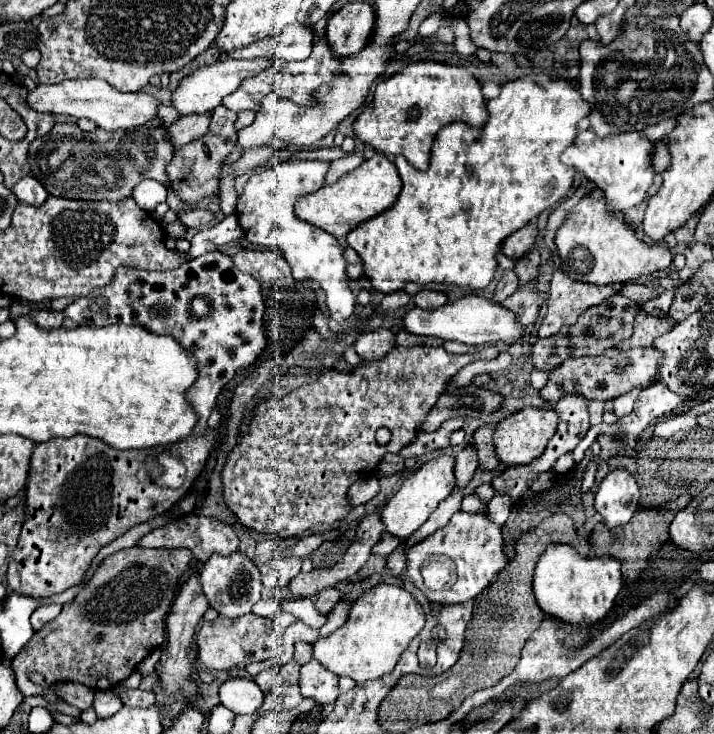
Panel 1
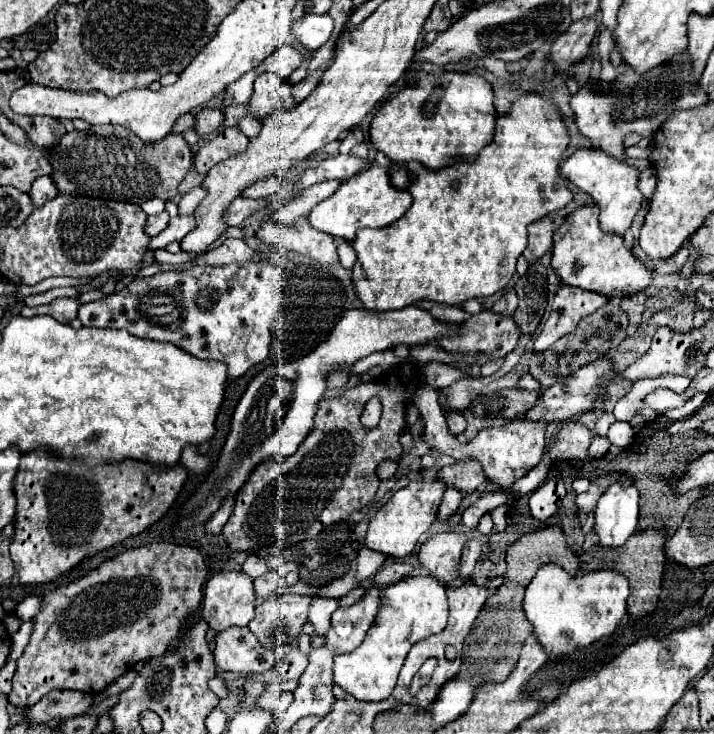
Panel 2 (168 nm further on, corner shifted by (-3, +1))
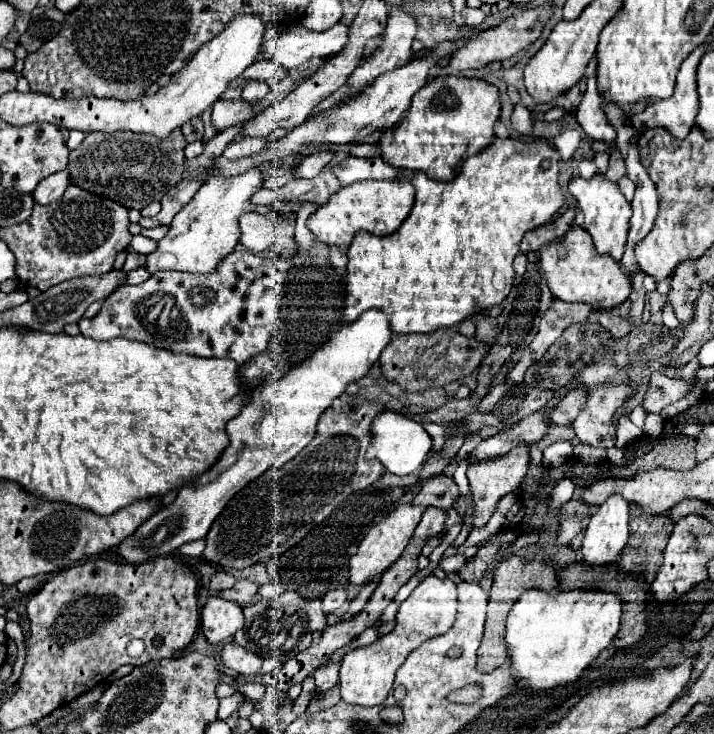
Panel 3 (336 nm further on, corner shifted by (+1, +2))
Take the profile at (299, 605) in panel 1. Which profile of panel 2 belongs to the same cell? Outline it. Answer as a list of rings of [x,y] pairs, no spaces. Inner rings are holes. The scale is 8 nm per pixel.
[[[314,598],[312,600],[312,606],[310,606],[310,614],[308,614],[308,620],[312,622],[314,630],[318,634],[324,636],[324,632],[328,632],[328,626],[330,626],[330,618],[332,618],[332,612],[338,608],[338,602],[334,598]]]

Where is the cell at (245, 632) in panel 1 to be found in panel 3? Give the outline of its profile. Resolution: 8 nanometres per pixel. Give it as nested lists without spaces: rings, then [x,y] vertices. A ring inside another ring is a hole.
[[[226,643],[222,649],[222,663],[224,667],[232,669],[240,675],[258,675],[262,669],[262,659],[254,653],[248,653],[246,649],[240,649],[234,643]]]

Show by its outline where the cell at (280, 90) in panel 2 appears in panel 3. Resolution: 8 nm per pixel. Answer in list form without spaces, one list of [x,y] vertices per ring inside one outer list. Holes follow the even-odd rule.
[[[250,81],[242,89],[242,99],[248,103],[258,103],[268,95],[268,91],[270,91],[270,87],[264,81]]]

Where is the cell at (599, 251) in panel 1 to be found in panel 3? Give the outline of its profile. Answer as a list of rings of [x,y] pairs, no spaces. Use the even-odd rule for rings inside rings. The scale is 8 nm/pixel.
[[[576,225],[570,227],[560,241],[552,241],[538,249],[538,261],[546,275],[548,289],[560,301],[588,303],[594,311],[608,311],[624,303],[632,291],[630,279],[624,275],[622,265],[614,263],[610,257],[600,257],[588,233]]]

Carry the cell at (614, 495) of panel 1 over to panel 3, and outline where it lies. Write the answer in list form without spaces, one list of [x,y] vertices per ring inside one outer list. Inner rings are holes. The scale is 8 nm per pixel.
[[[612,495],[602,503],[584,531],[582,555],[588,565],[616,565],[628,541],[628,503]]]

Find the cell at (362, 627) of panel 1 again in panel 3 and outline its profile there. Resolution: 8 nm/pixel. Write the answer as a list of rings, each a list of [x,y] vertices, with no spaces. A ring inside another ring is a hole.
[[[428,575],[412,591],[412,595],[400,605],[400,611],[396,615],[398,625],[390,635],[378,639],[376,643],[372,643],[368,647],[360,647],[360,649],[354,649],[352,653],[344,655],[342,667],[340,667],[342,699],[350,705],[364,705],[364,707],[382,705],[392,689],[394,673],[406,661],[406,657],[416,647],[420,647],[424,641],[444,635],[446,631],[452,629],[452,625],[456,621],[456,603],[458,603],[456,583],[450,579],[438,579],[434,575]]]

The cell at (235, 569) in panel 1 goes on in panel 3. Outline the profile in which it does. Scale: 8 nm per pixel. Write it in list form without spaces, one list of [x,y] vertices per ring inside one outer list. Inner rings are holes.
[[[212,595],[202,609],[200,621],[206,641],[210,645],[220,645],[224,641],[230,641],[234,633],[242,629],[244,615],[242,607],[238,607],[236,603]]]

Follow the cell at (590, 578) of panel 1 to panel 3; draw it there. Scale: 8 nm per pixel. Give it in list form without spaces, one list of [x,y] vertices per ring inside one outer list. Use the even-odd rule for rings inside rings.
[[[540,589],[524,591],[524,595],[514,603],[506,621],[504,639],[510,657],[512,679],[536,691],[574,683],[582,675],[582,671],[588,669],[592,661],[610,645],[610,641],[618,633],[620,615],[622,615],[622,601],[614,593],[604,593],[604,591],[560,593],[560,589],[554,589],[552,593],[544,593]]]

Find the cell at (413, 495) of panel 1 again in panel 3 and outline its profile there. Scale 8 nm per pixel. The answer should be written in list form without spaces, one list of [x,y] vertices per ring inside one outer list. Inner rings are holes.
[[[400,503],[382,523],[376,523],[368,533],[366,537],[362,539],[360,547],[358,547],[358,553],[350,559],[350,567],[348,567],[348,573],[350,573],[350,583],[352,585],[366,585],[368,581],[372,581],[376,575],[384,573],[392,563],[396,563],[396,559],[402,555],[402,551],[406,549],[410,537],[414,535],[414,529],[416,525],[420,523],[420,517],[426,509],[424,507],[414,507],[410,503]]]

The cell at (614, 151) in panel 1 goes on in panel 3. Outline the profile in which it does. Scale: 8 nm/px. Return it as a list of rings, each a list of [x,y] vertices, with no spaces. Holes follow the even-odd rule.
[[[594,175],[592,179],[572,179],[568,191],[576,197],[580,211],[584,213],[584,229],[590,233],[594,247],[600,255],[610,255],[616,263],[622,259],[626,237],[630,231],[630,217],[632,209],[630,203],[624,199],[616,183],[604,179],[604,175]]]

